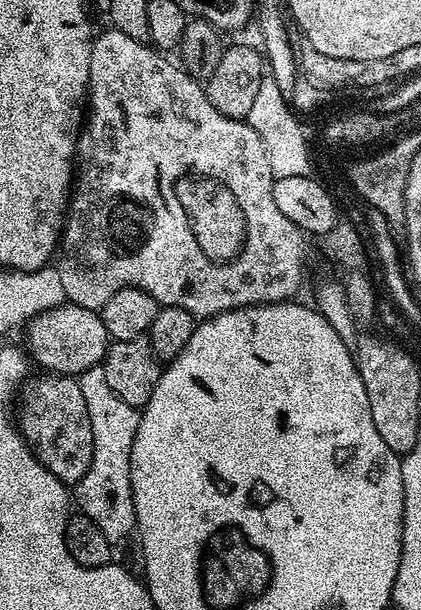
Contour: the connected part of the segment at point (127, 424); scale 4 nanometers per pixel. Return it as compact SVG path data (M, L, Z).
M103 363L80 373L78 379L82 399L86 402L86 414L90 414L92 461L88 472L75 485L74 504L80 507L77 508L79 515L98 522L98 530L102 530L108 541L116 546L119 540L126 539L131 532L133 535L138 528L132 497L130 454L138 434L141 409L130 406L130 402L122 402L122 398L114 394L114 389L106 382Z

